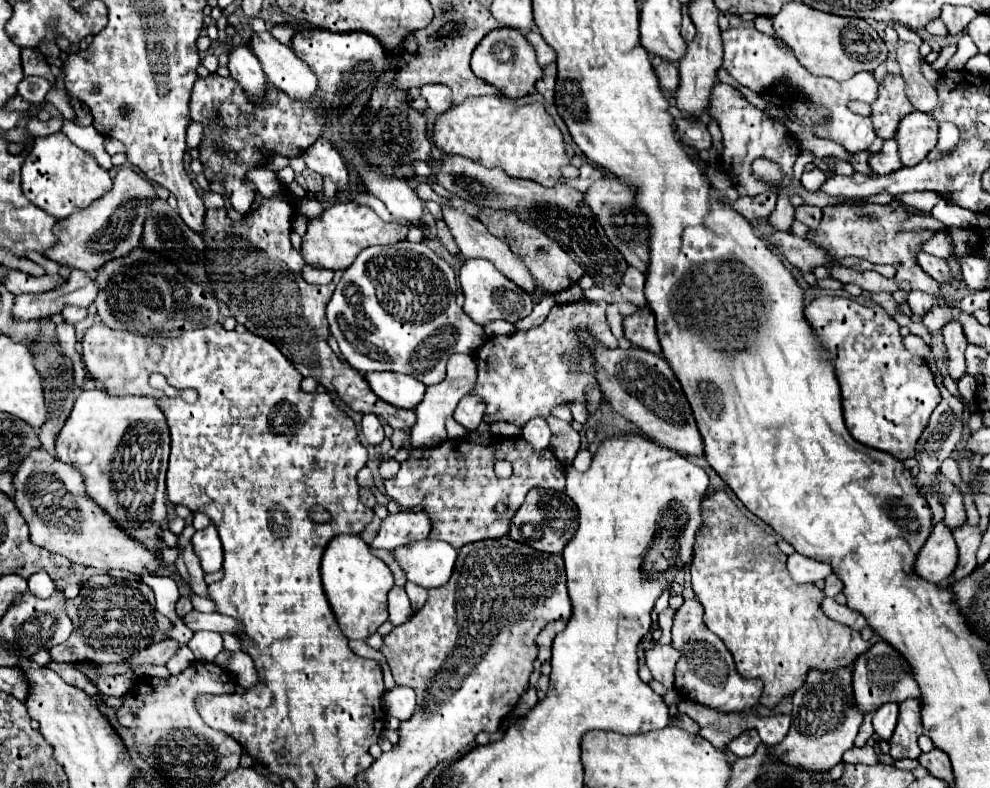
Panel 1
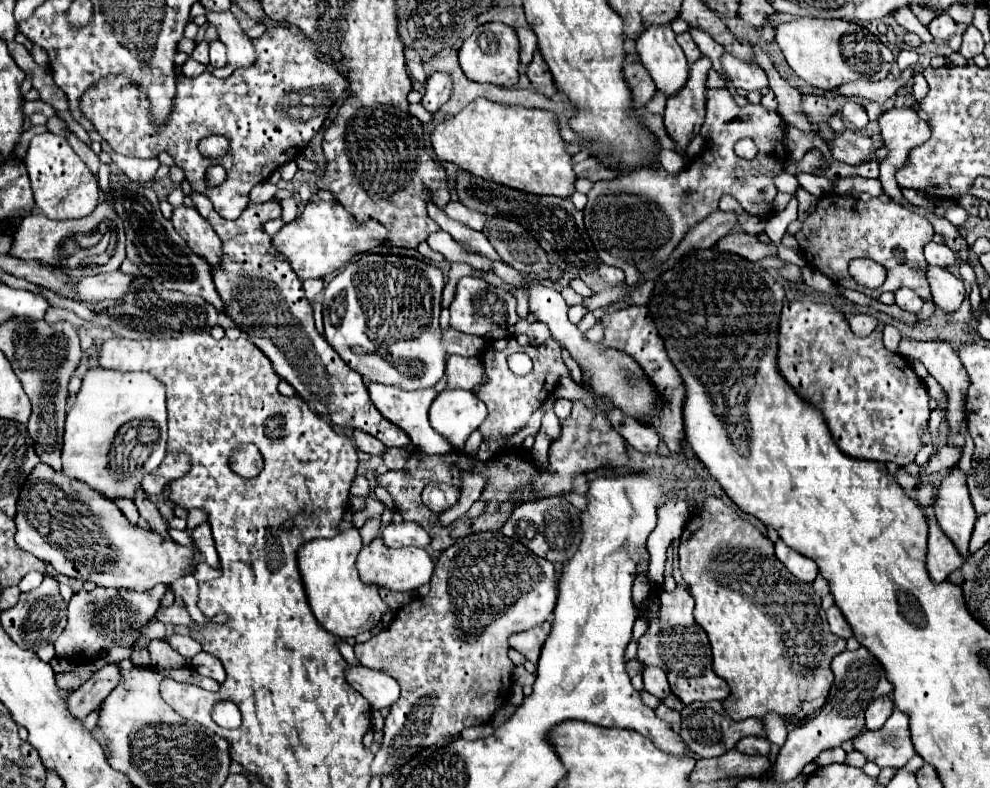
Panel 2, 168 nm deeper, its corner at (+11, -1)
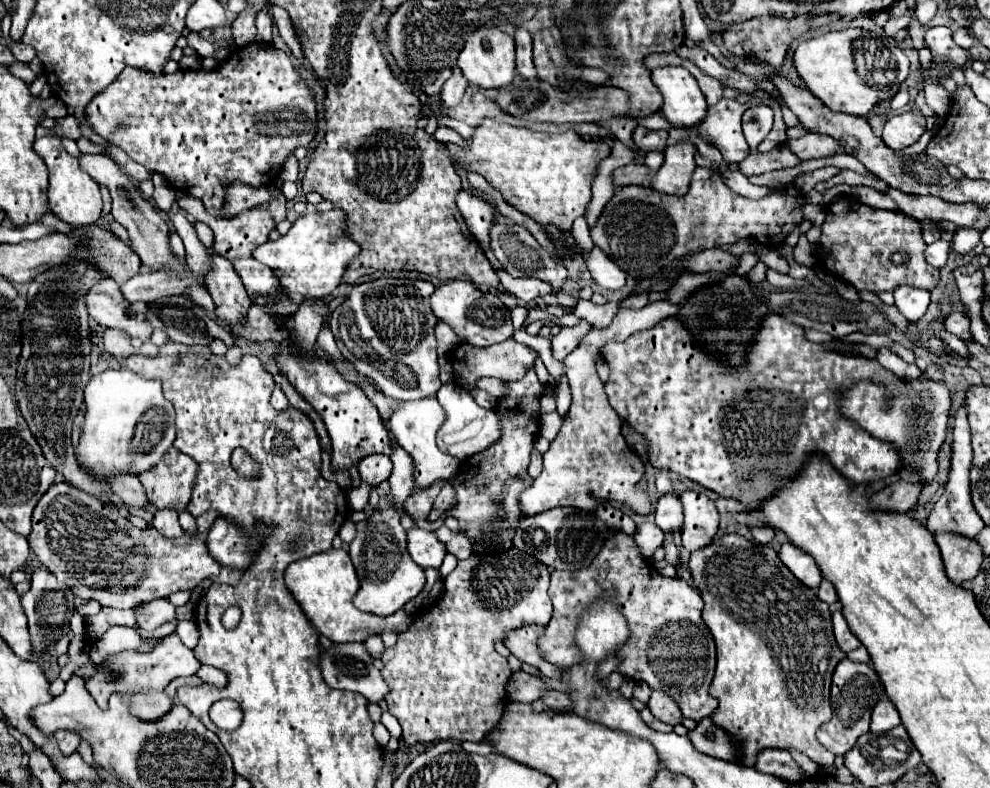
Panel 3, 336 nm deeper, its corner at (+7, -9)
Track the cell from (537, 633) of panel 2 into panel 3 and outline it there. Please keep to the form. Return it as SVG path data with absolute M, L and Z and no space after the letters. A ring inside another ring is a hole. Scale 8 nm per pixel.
M529 625L529 627L521 627L517 631L511 631L507 637L505 637L505 647L517 657L521 659L523 663L529 663L533 667L537 667L543 675L547 677L553 677L555 675L555 669L553 665L549 665L539 647L537 647L537 639L541 637L541 627L539 625Z

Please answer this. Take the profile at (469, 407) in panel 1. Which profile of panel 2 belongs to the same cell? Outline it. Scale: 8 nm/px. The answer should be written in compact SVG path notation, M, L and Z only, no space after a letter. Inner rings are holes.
M443 389L429 409L431 427L443 435L455 451L463 451L465 441L479 429L485 415L485 403L477 399L473 391L465 389Z

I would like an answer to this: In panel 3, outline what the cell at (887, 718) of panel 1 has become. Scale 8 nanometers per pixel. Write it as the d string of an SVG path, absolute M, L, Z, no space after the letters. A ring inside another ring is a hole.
M883 697L877 703L877 707L873 709L873 715L871 715L871 731L873 733L887 733L887 731L891 731L897 725L901 725L901 719L899 719L897 709L891 703L889 697Z

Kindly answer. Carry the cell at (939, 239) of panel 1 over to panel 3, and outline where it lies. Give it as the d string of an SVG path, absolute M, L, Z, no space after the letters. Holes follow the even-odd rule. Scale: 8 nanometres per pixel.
M939 239L937 243L933 243L933 245L927 245L927 249L925 249L927 261L929 261L933 267L937 267L937 269L945 267L947 255L949 255L949 243L947 243L947 241L941 241L941 239Z

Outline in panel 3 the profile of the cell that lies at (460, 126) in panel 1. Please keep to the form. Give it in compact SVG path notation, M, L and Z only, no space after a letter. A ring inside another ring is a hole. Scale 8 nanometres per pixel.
M483 119L467 141L467 147L459 149L455 161L467 173L475 171L483 175L509 205L533 217L537 223L553 223L569 231L591 201L591 173L595 165L609 155L609 145L583 141L571 129L565 133L537 133L527 127Z

